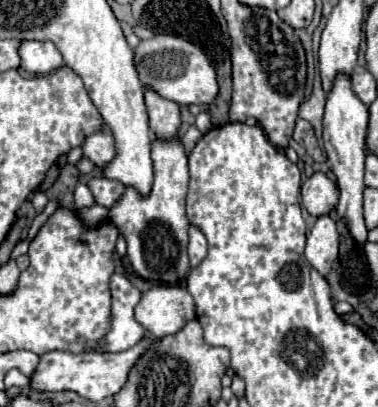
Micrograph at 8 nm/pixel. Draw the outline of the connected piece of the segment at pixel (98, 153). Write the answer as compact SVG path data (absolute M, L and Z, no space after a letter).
M103 130L103 132L97 132L97 134L89 136L85 140L85 144L83 144L83 154L91 162L95 162L99 168L107 166L115 158L115 154L117 154L113 134L109 130Z

